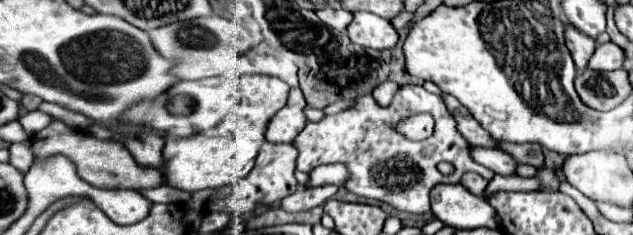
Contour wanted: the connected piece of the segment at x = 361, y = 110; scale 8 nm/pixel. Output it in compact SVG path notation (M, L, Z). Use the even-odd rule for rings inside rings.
M414 84L400 86L390 106L380 106L372 94L356 98L350 108L326 116L320 122L308 122L294 144L300 150L296 170L312 172L322 164L346 164L348 180L344 182L344 188L348 192L366 200L384 202L394 210L408 214L430 214L430 190L438 184L460 182L466 172L476 172L486 180L494 178L492 170L476 164L468 156L468 142L458 134L442 98ZM416 110L428 112L436 120L434 134L422 142L412 142L392 130L392 124ZM438 162L454 164L456 172L452 176L442 176L436 168Z

